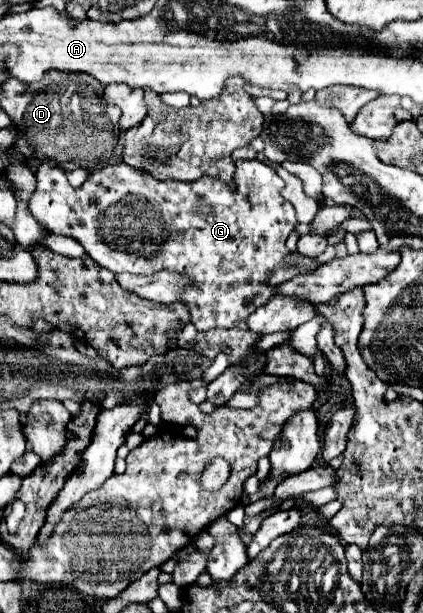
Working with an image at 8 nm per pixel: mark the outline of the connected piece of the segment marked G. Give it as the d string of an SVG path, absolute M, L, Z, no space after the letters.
M237 160L237 172L233 176L233 188L203 176L191 182L179 180L155 180L149 172L127 166L125 162L97 168L81 188L71 188L65 178L65 170L43 162L37 170L37 190L29 200L33 218L47 226L53 234L71 236L81 242L85 252L103 268L111 272L129 274L155 274L159 270L179 272L189 276L191 288L183 292L181 302L191 312L191 322L197 330L209 328L233 328L239 320L245 320L259 306L267 304L277 292L275 288L297 274L315 272L321 262L315 258L297 256L295 264L287 262L291 252L285 246L287 236L295 230L295 208L281 196L285 182L277 170L259 160Z

